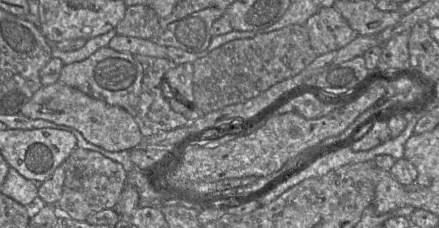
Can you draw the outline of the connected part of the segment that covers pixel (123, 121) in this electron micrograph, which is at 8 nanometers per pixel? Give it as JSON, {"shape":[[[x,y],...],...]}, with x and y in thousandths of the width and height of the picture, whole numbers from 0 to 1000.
{"shape":[[[139,360],[96,377],[50,465],[46,491],[71,522],[100,522],[164,557],[180,575],[200,623],[244,662],[298,658],[319,640],[328,614],[305,513],[285,478],[221,439]]]}

